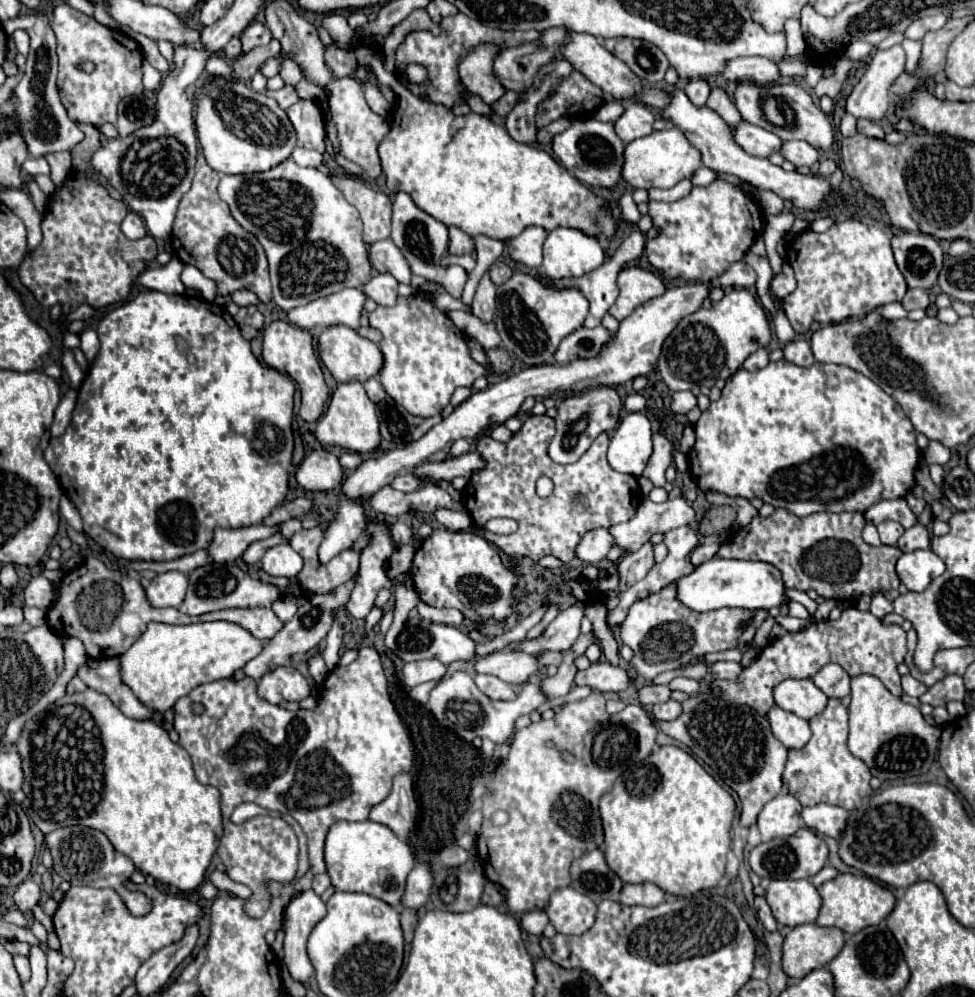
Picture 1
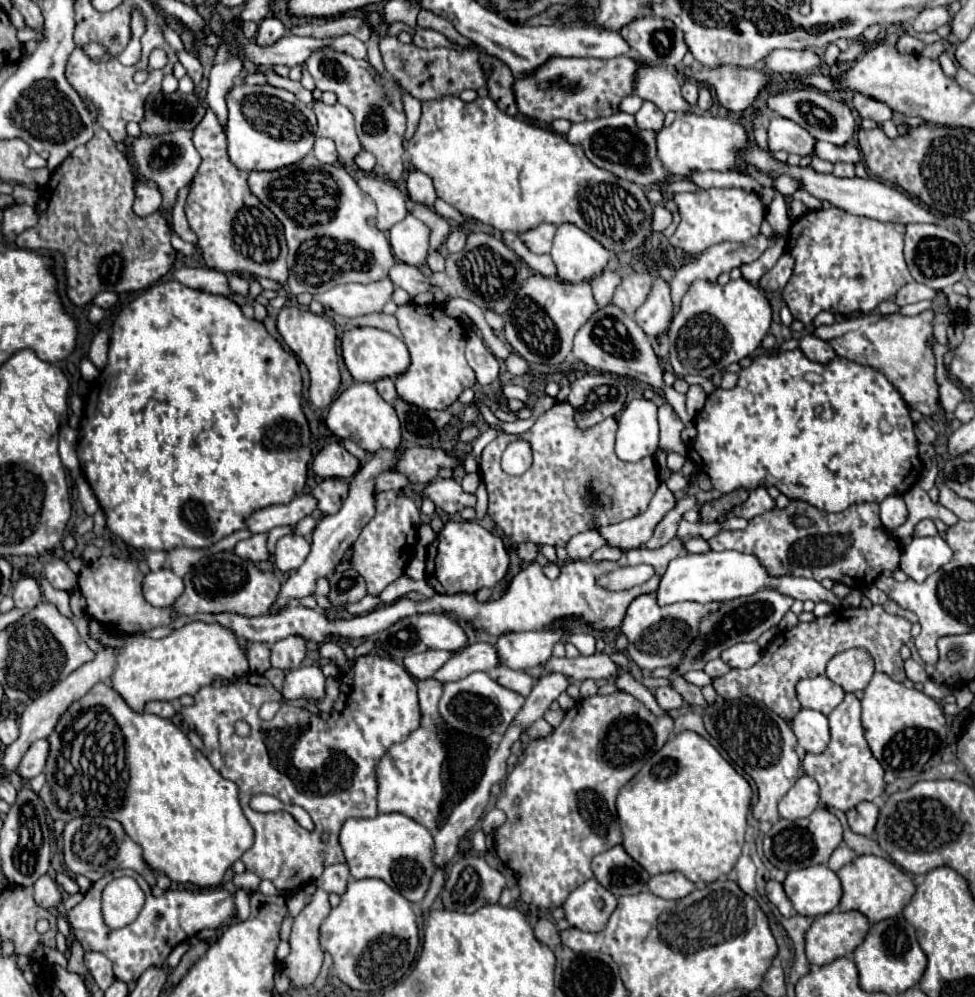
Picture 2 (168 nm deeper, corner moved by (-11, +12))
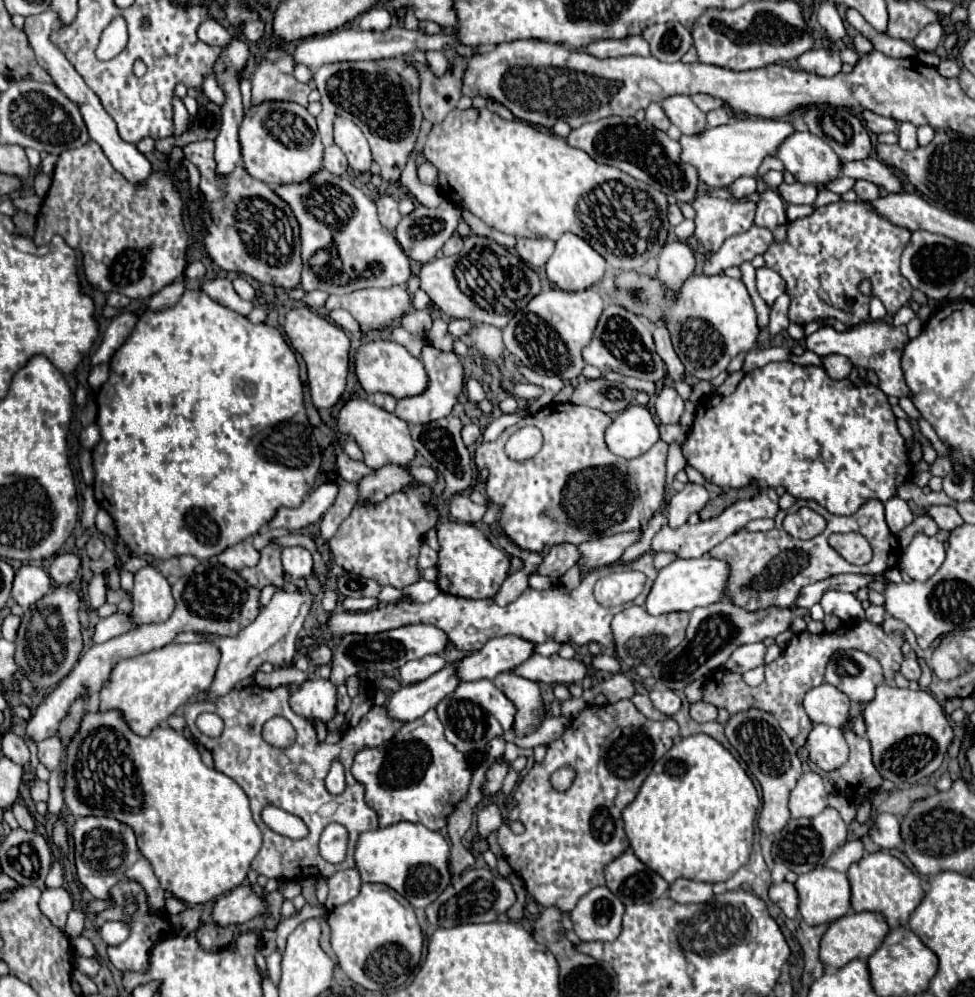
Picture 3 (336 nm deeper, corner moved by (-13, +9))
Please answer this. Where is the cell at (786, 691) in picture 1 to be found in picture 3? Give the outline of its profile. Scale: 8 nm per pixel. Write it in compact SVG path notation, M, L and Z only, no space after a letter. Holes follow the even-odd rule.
M822 683L820 687L814 687L806 693L804 711L812 723L844 727L850 713L850 699L834 685Z

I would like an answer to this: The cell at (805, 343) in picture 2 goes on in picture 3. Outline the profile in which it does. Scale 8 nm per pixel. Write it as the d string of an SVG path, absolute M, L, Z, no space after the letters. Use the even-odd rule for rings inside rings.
M830 355L830 357L824 357L824 369L826 373L832 377L832 379L846 379L850 373L852 373L852 363L842 357L842 355Z

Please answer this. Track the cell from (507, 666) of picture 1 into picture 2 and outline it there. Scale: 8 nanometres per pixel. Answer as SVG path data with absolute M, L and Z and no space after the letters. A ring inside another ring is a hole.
M480 642L480 644L470 644L466 648L462 648L456 656L452 656L436 674L434 678L440 680L442 684L446 682L454 682L460 680L464 676L468 676L470 672L476 670L490 670L494 666L500 664L500 654L498 650L488 644L488 642Z

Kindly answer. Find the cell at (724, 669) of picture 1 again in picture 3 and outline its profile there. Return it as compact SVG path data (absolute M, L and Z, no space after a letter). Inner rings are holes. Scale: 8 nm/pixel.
M754 643L754 645L740 645L730 659L726 661L726 669L728 671L736 671L736 673L746 673L754 667L764 665L764 655L766 655L766 647L764 643Z

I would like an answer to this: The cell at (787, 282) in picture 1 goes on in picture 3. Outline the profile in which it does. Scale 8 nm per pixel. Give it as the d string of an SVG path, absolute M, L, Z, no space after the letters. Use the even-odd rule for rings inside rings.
M770 267L756 269L756 291L768 307L774 305L774 301L784 293L784 289L786 289L786 283L774 269Z

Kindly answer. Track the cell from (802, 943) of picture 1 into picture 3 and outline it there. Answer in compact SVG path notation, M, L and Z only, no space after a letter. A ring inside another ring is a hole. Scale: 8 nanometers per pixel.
M848 913L848 915L840 917L838 921L830 923L830 927L824 933L822 943L820 943L820 959L824 965L834 967L834 969L844 967L852 959L866 961L882 945L888 931L890 931L890 927L882 913Z

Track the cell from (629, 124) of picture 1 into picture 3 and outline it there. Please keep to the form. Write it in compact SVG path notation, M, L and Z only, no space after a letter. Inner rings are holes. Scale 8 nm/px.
M652 103L648 109L646 109L646 121L650 121L656 129L662 129L666 131L670 127L670 119L666 117L666 113L662 111L660 103Z

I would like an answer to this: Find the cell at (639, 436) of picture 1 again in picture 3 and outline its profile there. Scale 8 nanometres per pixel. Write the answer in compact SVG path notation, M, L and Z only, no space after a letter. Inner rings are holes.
M630 405L614 417L604 433L604 439L614 455L634 459L646 453L660 435L652 413L642 405Z

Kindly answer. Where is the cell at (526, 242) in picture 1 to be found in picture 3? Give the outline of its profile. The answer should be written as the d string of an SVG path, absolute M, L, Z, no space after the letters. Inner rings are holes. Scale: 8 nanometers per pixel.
M518 239L516 241L516 253L522 257L522 261L542 267L548 257L554 253L554 241L550 239Z

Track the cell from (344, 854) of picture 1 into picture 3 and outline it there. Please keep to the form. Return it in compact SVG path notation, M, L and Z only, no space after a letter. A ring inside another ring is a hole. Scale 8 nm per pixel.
M396 823L384 829L376 829L370 833L362 833L358 847L356 847L356 867L362 875L364 883L382 883L392 887L396 893L406 897L414 909L424 909L432 901L438 899L438 895L450 885L452 873L450 873L450 843L444 835L438 831L426 829L422 823Z

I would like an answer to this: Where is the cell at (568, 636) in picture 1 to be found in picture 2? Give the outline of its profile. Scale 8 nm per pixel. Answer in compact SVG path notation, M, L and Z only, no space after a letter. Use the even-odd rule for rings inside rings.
M546 628L532 632L508 632L498 638L494 644L500 650L500 662L518 670L518 668L534 668L548 662L552 656L552 648L558 642L564 642L568 632L562 628Z

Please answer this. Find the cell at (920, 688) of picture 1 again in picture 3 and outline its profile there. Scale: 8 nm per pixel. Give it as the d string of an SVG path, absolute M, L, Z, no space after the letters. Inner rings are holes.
M904 657L902 665L900 665L900 673L910 679L910 681L918 681L920 677L920 667L918 667L918 661L914 657Z

